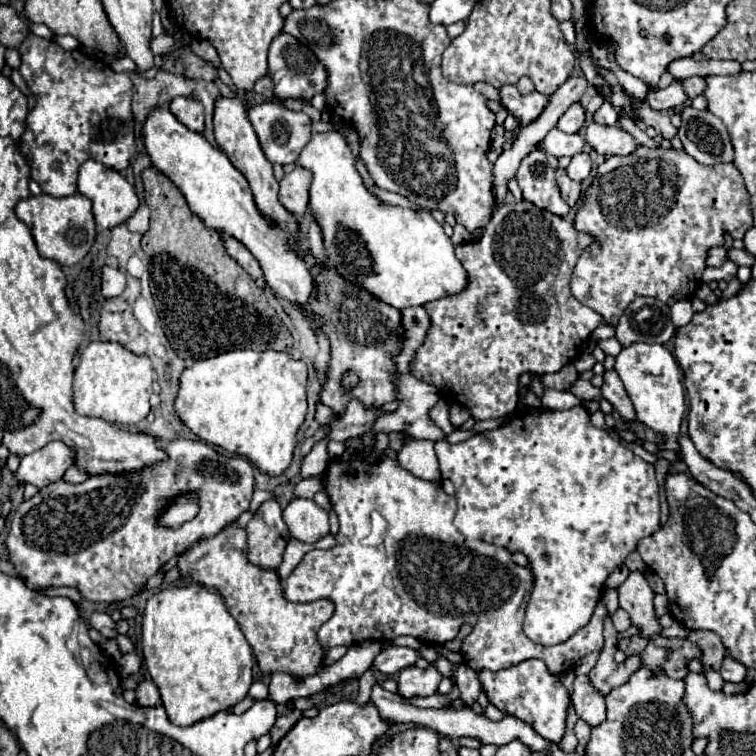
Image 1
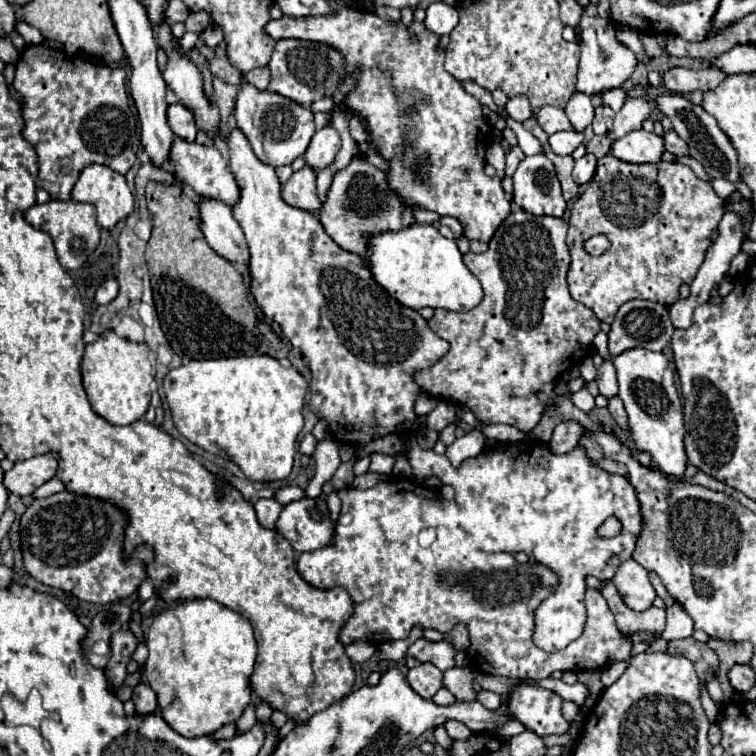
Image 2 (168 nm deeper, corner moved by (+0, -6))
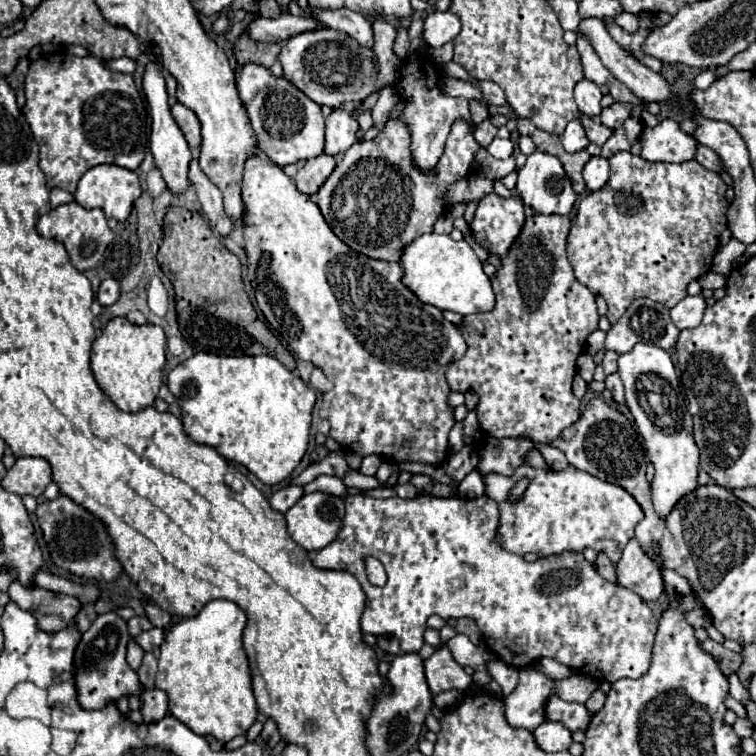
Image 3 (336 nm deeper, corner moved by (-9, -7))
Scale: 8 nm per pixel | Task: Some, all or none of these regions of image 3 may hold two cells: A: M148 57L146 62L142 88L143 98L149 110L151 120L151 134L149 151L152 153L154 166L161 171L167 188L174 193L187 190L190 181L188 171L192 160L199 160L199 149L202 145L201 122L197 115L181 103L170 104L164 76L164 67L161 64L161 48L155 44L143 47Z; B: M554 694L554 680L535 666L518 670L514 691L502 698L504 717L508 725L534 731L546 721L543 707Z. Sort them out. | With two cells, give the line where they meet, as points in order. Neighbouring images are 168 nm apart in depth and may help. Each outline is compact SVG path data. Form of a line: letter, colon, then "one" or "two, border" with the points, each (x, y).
A: two, border (171, 105), (170, 112), (172, 118), (187, 143), (192, 159)
B: one

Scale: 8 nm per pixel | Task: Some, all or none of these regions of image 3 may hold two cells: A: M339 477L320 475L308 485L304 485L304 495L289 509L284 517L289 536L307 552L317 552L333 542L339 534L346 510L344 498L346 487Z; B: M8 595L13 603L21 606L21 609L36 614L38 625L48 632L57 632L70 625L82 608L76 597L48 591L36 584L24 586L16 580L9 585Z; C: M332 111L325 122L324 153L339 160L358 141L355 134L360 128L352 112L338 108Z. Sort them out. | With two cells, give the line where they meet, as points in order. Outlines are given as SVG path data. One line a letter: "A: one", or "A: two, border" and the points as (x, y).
A: two, border (304, 494), (320, 491), (343, 498)
B: one
C: one

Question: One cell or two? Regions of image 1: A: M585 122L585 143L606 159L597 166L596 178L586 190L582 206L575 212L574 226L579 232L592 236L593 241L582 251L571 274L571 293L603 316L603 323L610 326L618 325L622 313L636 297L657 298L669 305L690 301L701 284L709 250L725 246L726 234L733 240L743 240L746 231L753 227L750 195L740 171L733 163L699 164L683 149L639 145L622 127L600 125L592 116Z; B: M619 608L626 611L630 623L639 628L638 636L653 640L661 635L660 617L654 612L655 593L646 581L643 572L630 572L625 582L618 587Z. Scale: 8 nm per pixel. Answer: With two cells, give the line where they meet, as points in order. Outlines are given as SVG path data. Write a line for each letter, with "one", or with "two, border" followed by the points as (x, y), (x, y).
A: two, border (638, 144), (626, 155), (614, 154), (606, 157)
B: one

